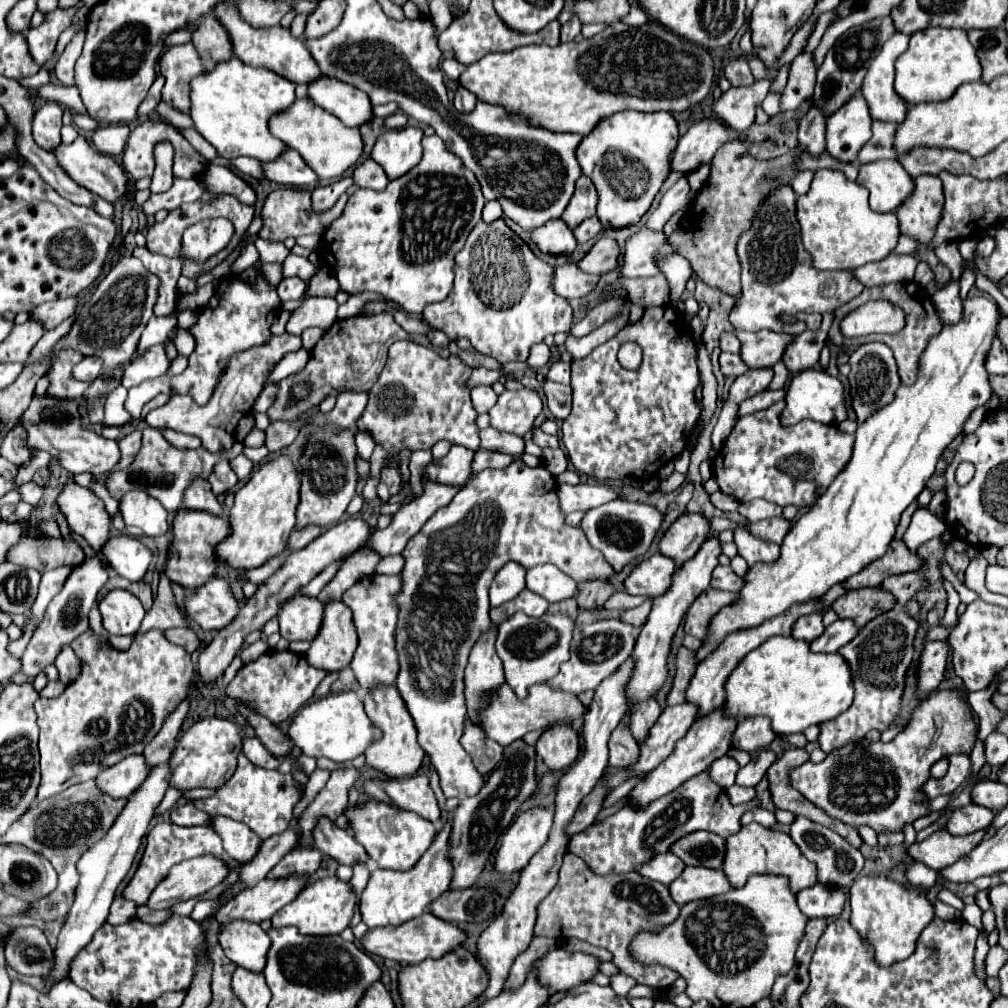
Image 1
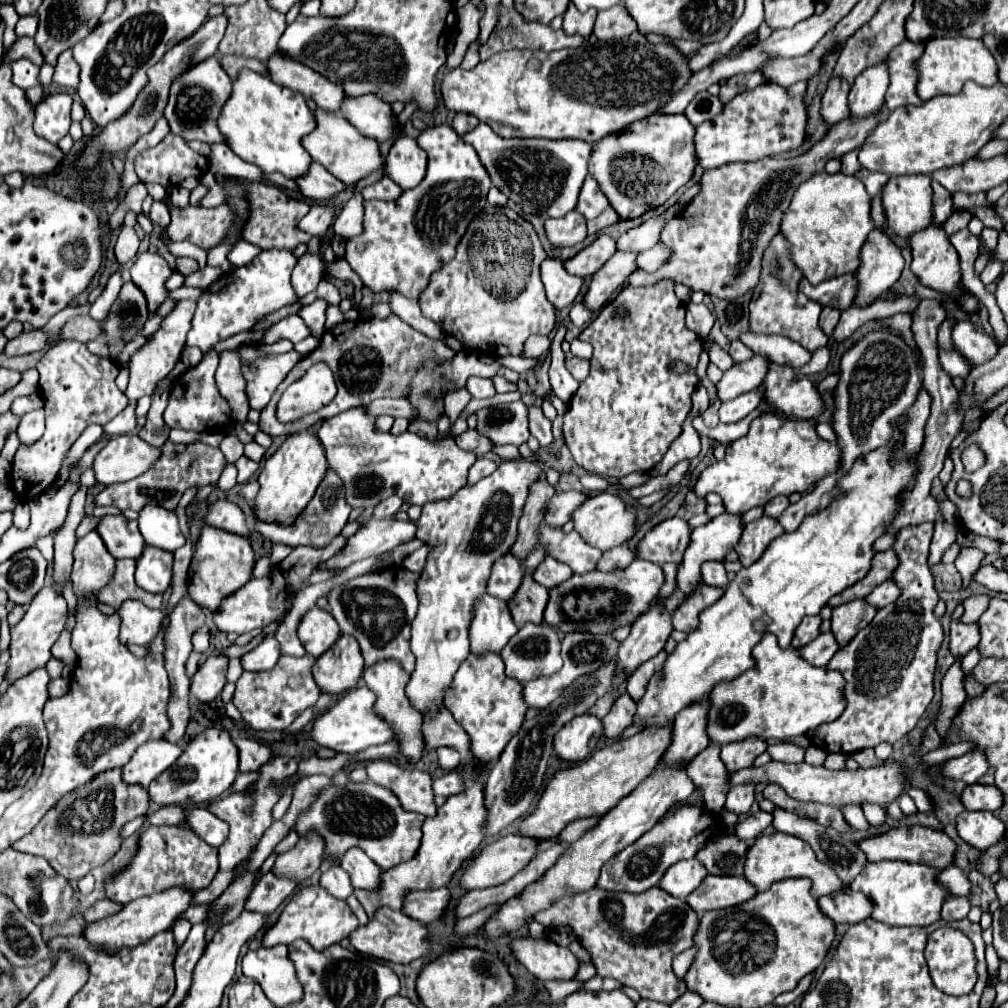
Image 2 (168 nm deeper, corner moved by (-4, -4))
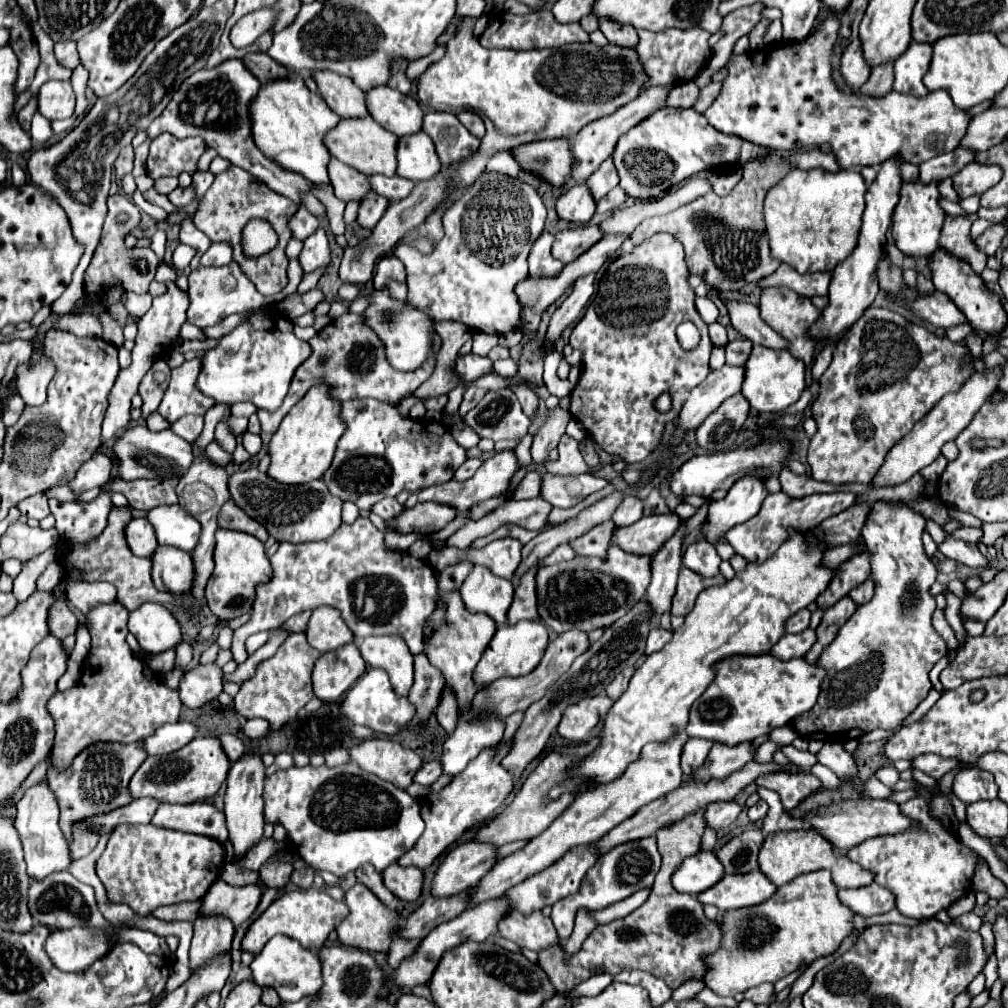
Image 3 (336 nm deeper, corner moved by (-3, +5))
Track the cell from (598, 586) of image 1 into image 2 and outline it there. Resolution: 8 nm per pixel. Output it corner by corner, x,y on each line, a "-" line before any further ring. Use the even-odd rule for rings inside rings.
616,546
616,550
608,550
602,554
596,570
602,570
602,572
610,572
610,570
616,570
616,568
626,568
632,560
634,560
634,552
630,550
630,546

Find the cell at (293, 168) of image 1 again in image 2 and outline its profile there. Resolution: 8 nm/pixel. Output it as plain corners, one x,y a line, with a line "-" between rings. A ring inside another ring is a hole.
316,162
310,166
310,172
296,182
306,198
320,200
320,202
330,200
332,196
336,196
338,192
342,192
346,188
346,184
342,184
336,176
332,176
324,166
320,166

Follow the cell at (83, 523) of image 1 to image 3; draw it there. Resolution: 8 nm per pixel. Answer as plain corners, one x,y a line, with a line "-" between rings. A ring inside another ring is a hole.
133,519
125,527
125,539
127,545
133,549
133,553
141,557
149,557
153,549
157,547
157,541
153,537
153,527
145,519

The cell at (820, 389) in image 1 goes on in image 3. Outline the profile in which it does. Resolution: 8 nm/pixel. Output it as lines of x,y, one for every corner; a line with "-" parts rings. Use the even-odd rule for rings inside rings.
755,345
745,367
747,367
745,385
741,393
749,399
749,405
757,411
771,411
771,413
783,411
789,405
793,405
805,391
805,367
807,365
799,361
797,357
789,355
789,351
773,351
773,349

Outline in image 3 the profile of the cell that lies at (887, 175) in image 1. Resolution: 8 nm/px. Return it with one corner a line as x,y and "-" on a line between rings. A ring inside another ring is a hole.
903,181
901,185
901,199
893,213
893,239
897,247
911,257
931,257
939,247
939,231
943,225
945,211
939,205
939,191
937,183
921,183
921,181

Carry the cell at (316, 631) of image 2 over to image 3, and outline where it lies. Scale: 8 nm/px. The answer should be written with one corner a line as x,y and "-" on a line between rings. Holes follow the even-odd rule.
325,605
313,611
305,629
305,637
309,645
313,645
321,653
353,641
353,633
345,625
345,621
341,621
341,613

